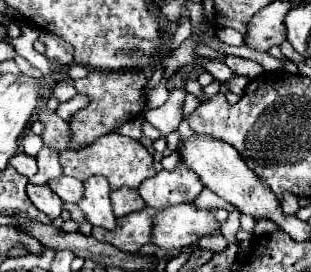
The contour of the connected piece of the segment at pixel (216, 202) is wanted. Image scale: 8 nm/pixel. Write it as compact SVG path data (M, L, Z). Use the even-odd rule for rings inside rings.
M204 188L204 190L198 194L198 198L194 200L194 204L196 204L198 208L224 208L224 210L228 210L228 212L238 210L234 204L222 200L220 196L214 196L208 188Z

